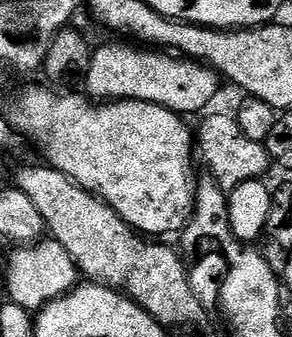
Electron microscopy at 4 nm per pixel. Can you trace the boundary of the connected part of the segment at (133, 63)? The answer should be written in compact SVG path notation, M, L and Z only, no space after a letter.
M108 42L105 46L97 45L93 49L90 72L83 85L87 97L93 100L149 102L181 116L209 109L207 106L215 100L222 85L220 75L212 67L156 48L132 45L134 46L127 46L124 42Z

